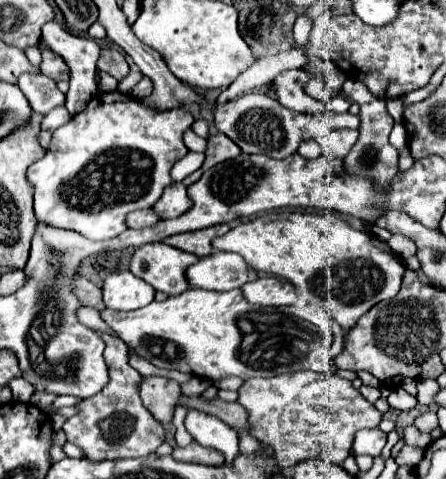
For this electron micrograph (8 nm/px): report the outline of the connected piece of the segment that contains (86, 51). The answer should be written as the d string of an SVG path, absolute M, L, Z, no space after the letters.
M49 21L41 27L41 39L51 51L55 51L59 57L63 57L63 61L67 63L69 71L71 71L69 90L65 95L67 97L65 107L67 107L69 115L81 113L87 107L87 103L97 95L97 59L99 59L101 47L93 39L85 39L85 37L77 37L77 35L69 33L61 23L55 23L55 21Z

